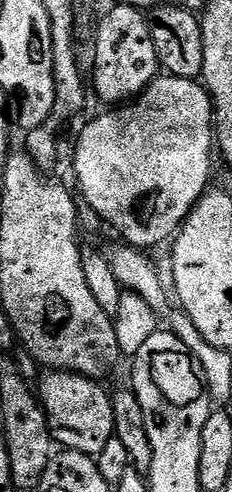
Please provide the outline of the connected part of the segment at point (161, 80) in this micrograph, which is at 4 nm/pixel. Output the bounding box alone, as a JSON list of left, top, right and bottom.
[74,74,216,249]

